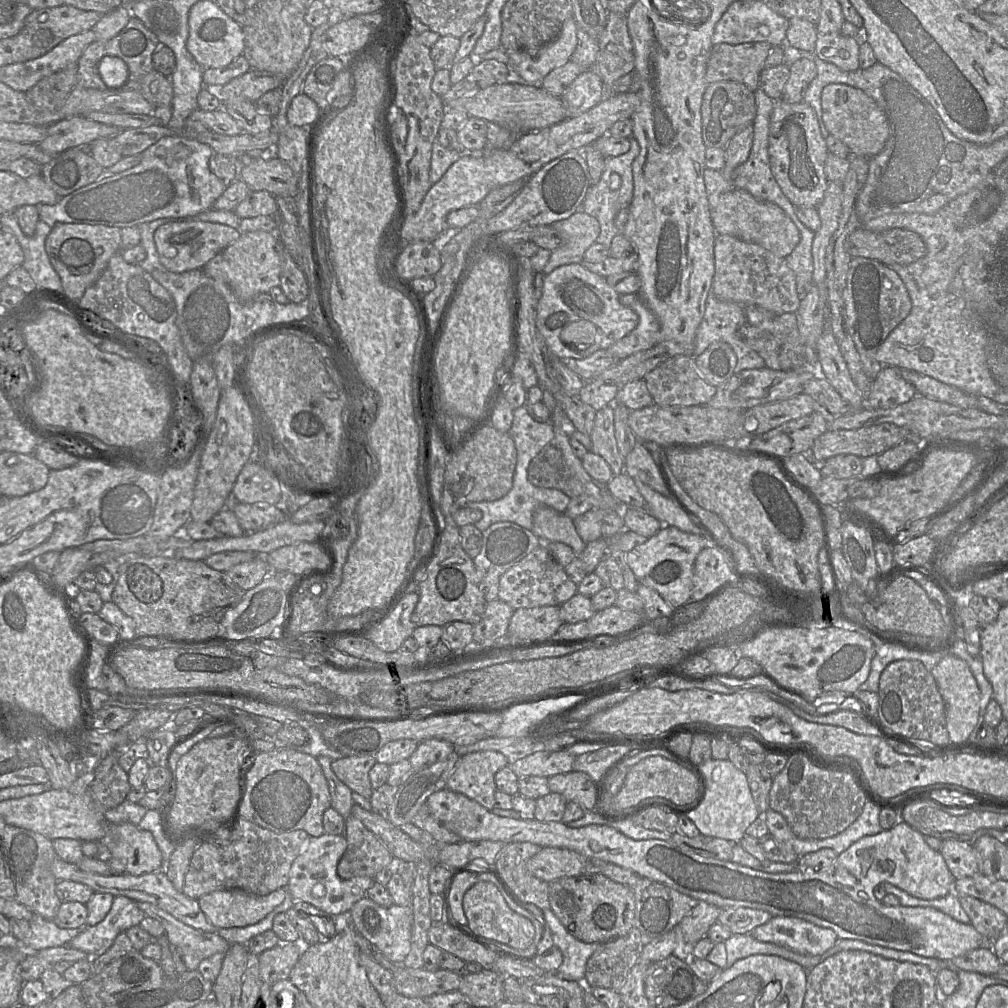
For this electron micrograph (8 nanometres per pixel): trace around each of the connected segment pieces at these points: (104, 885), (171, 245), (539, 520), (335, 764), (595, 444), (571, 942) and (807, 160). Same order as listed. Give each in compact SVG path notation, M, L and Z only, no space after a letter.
M57 857L51 864L51 872L58 881L69 880L79 882L91 887L95 892L109 893L113 896L126 896L135 902L149 902L168 912L182 923L197 930L213 933L217 932L217 929L220 929L209 922L206 915L200 909L197 900L189 898L183 892L175 889L164 870L142 875L123 873L121 875L104 876L93 872L86 872L77 864L65 862Z
M191 218L175 219L159 226L154 232L154 242L160 263L174 273L183 273L203 267L219 252L241 236L238 229L219 223L195 221Z
M538 506L533 513L531 531L542 542L561 542L572 548L575 557L585 547L585 542L576 532L573 520L549 506Z
M371 755L342 757L331 762L331 769L352 792L370 799L373 789L369 771L375 763L376 760Z
M613 405L596 411L590 439L591 447L588 451L602 457L613 476L624 473L624 460L619 455L614 433Z
M551 908L542 910L552 934L554 946L560 949L563 956L563 961L555 973L564 979L583 983L587 960L598 947L598 943L585 943L578 940L566 930Z
M774 100L770 117L769 159L772 174L785 196L795 207L818 207L826 192L829 180L825 173L828 149L817 115L805 102L790 104Z

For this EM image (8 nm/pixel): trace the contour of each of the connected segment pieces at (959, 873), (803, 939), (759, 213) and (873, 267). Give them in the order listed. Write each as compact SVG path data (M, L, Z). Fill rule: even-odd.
M953 838L940 840L942 845L939 852L955 879L978 872L977 851L971 842Z
M772 916L765 924L754 928L750 934L758 941L786 947L802 955L821 955L838 940L830 928L813 924L804 919Z
M734 187L723 193L712 209L711 219L717 234L731 235L758 244L779 257L791 254L800 241L796 225L780 207L758 200L744 189Z
M852 257L844 289L847 327L861 357L864 373L875 380L882 369L876 354L888 335L911 310L908 291L897 272L882 262Z

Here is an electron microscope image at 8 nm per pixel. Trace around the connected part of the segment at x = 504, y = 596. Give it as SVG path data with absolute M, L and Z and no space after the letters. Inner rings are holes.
M541 543L519 562L506 570L499 579L498 598L509 604L514 610L537 606L560 606L576 593L577 584L567 576L564 567L554 560L544 543Z

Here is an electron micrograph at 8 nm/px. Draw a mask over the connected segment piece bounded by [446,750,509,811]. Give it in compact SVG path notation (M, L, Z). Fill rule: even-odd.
M498 751L472 752L460 756L446 788L464 794L487 810L495 807L495 774L509 765L507 758Z

